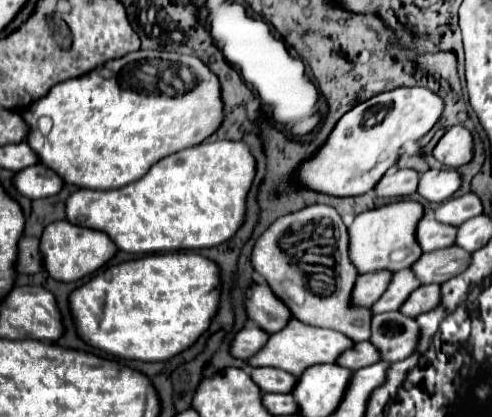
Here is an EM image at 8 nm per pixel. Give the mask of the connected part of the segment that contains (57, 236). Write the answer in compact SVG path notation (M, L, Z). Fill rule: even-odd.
M61 220L45 228L41 236L41 252L45 256L45 268L55 280L77 282L83 276L89 276L97 272L101 266L105 266L119 252L119 248L101 230L87 230L83 226L75 226L75 224L69 224L67 220Z

